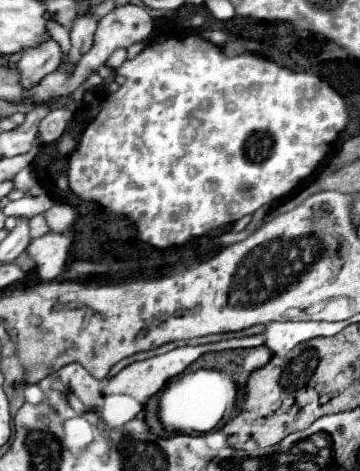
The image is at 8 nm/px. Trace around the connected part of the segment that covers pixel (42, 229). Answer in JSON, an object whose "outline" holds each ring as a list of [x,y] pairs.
{"outline":[[[43,214],[33,216],[31,218],[31,238],[39,238],[43,234],[47,234],[47,222],[45,222]]]}

